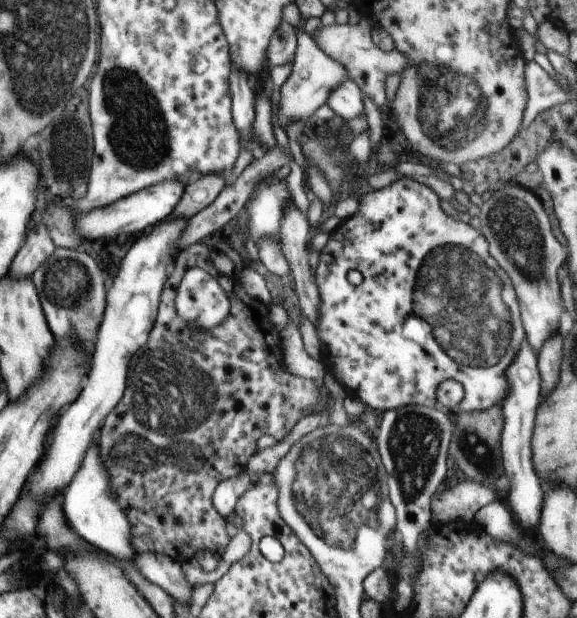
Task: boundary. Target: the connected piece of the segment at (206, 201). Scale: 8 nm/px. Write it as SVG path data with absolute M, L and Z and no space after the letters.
M210 174L200 177L196 182L187 184L177 207L169 217L189 219L198 211L205 209L213 203L213 200L225 187L224 176L221 174Z

